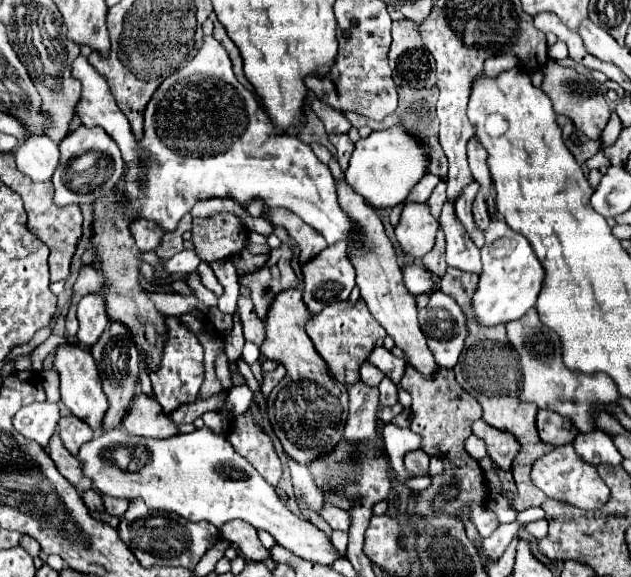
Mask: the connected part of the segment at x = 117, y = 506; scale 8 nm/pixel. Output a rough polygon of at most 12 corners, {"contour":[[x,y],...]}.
{"contour":[[103,497],[107,513],[121,517],[129,501]]}

